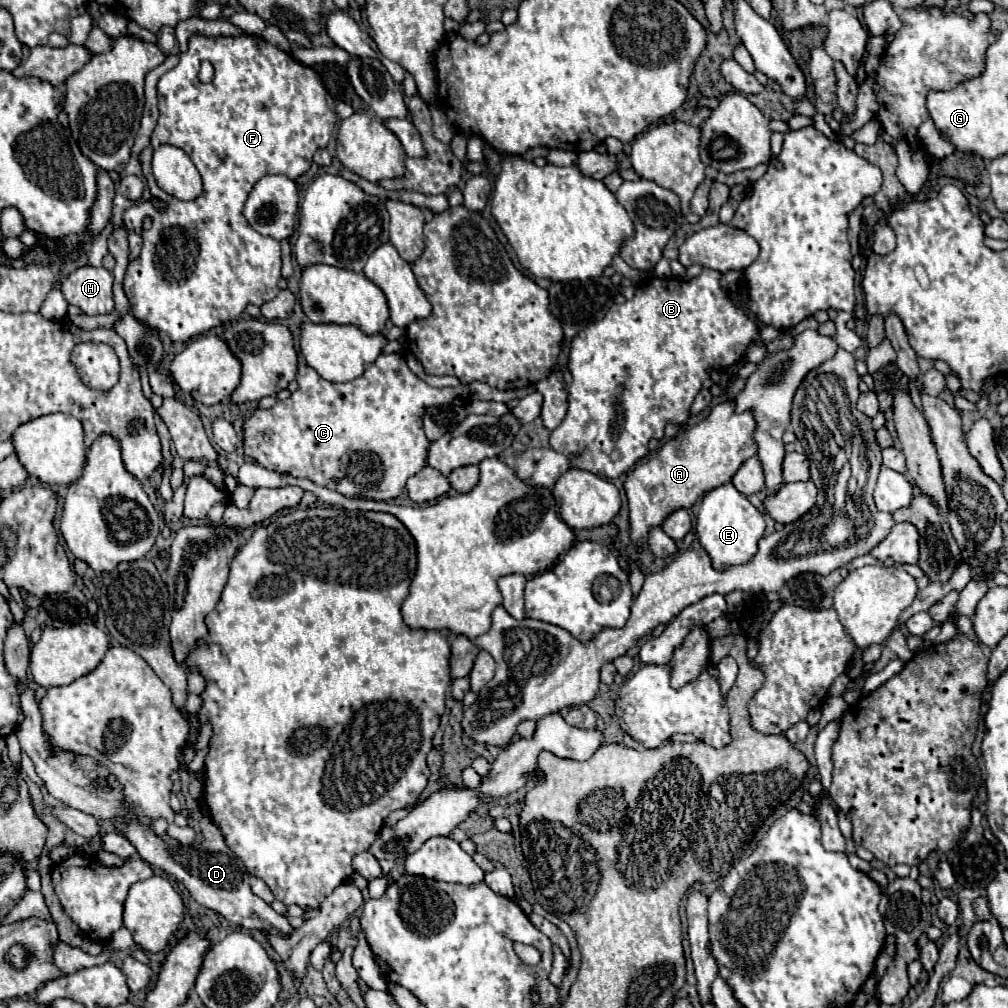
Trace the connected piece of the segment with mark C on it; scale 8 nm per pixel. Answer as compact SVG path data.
M380 354L362 376L342 384L324 380L310 366L300 366L296 380L298 390L290 394L290 398L276 402L268 410L256 410L252 416L244 418L244 452L266 470L290 474L294 478L308 478L316 486L336 490L348 498L392 500L400 496L406 488L406 480L426 466L430 440L422 428L424 410L428 406L448 404L454 398L470 398L468 384L448 388L428 386L412 374L402 354Z

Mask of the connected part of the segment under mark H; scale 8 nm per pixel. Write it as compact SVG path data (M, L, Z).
M82 266L74 270L60 280L60 288L66 302L86 314L110 314L114 310L112 274L102 266Z

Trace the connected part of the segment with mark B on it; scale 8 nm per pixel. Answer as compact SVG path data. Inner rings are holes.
M702 268L692 280L650 278L636 288L632 300L614 304L600 322L586 326L572 338L568 360L574 378L568 386L570 406L564 422L550 434L550 446L556 452L576 456L572 464L596 476L608 480L620 476L648 454L650 438L664 438L666 424L682 424L690 418L690 406L710 368L726 368L740 360L748 346L762 342L758 324L730 300L720 286L720 276L716 270Z

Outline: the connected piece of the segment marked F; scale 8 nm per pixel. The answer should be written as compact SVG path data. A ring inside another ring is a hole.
M192 36L188 52L180 54L180 64L158 80L160 118L152 136L154 142L140 154L150 194L152 198L160 198L166 208L158 210L152 200L148 200L134 204L124 212L124 226L142 236L142 254L138 260L128 264L124 276L124 292L130 300L130 310L140 322L168 334L174 342L186 342L196 334L236 320L250 302L262 306L264 302L276 298L280 292L280 288L276 288L280 280L280 242L258 234L244 218L242 208L248 192L262 176L286 174L290 178L298 178L312 166L310 160L314 152L318 148L326 148L332 134L332 124L338 122L336 114L332 112L334 102L336 100L326 92L312 68L302 66L290 54L268 44L260 36ZM202 58L210 60L216 70L210 84L202 84L198 80ZM156 144L184 148L196 162L204 182L204 192L198 198L184 202L164 194L164 190L158 188L150 170ZM144 216L152 216L152 228L148 230L142 228Z

